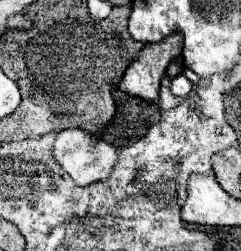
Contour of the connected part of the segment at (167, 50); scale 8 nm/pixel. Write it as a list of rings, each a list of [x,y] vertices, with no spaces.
[[[179,32],[157,44],[143,46],[139,56],[125,70],[119,82],[119,90],[143,100],[155,100],[159,96],[159,86],[165,78],[167,64],[181,54],[181,48],[183,36]]]

